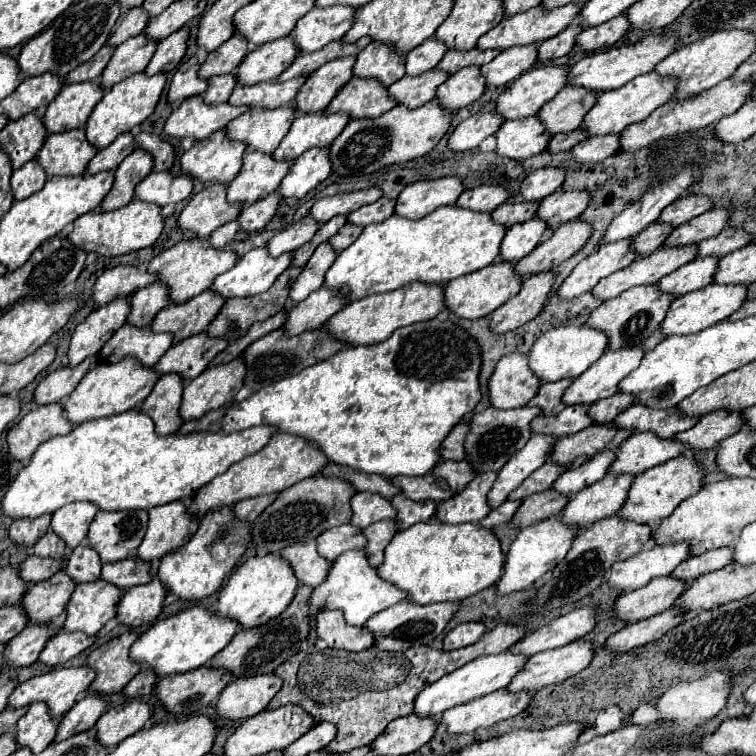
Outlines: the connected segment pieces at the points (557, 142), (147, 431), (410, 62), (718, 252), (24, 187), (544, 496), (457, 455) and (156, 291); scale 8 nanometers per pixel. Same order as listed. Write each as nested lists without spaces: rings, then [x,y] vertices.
[[[577,128],[573,132],[567,132],[567,134],[557,134],[551,138],[549,142],[549,152],[561,152],[561,150],[571,150],[575,144],[583,142],[589,134],[583,130],[583,128]]]
[[[139,408],[121,412],[117,416],[105,416],[101,420],[89,420],[73,428],[65,436],[49,438],[37,448],[31,458],[31,464],[25,466],[15,482],[9,486],[7,494],[1,500],[3,514],[11,518],[37,518],[41,514],[53,514],[65,504],[89,500],[95,502],[101,510],[149,510],[153,506],[169,504],[181,498],[193,498],[199,488],[209,484],[215,476],[223,474],[231,464],[259,452],[273,436],[277,428],[257,426],[233,434],[223,432],[191,432],[191,434],[173,434],[159,436],[155,424],[147,414],[141,414]]]
[[[431,36],[421,46],[407,52],[407,62],[405,62],[407,74],[409,76],[419,76],[419,74],[423,74],[427,70],[433,70],[441,62],[445,52],[447,52],[445,44],[441,44],[441,40]]]
[[[725,228],[717,238],[709,238],[699,244],[699,258],[725,256],[733,250],[743,248],[745,244],[749,244],[749,232],[741,232],[741,228]]]
[[[37,160],[25,162],[19,170],[13,172],[13,178],[11,178],[11,188],[13,188],[15,200],[23,200],[23,198],[29,198],[31,194],[39,192],[45,186],[45,180],[47,180],[47,174],[37,164]]]
[[[547,488],[547,492],[539,492],[539,494],[525,498],[521,508],[513,516],[511,524],[525,528],[525,526],[535,524],[539,520],[551,518],[551,516],[559,514],[567,502],[569,502],[567,496],[561,496],[561,492],[553,492],[553,488]]]
[[[459,422],[457,428],[451,430],[451,434],[441,444],[441,456],[443,456],[443,460],[463,460],[465,458],[463,440],[465,440],[467,434],[469,434],[469,424],[467,422]]]
[[[153,282],[137,290],[129,298],[129,302],[131,302],[131,314],[127,316],[127,322],[137,326],[151,326],[157,312],[169,304],[169,286]]]

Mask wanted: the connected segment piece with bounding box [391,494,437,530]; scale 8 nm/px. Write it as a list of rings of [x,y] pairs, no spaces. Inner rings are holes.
[[[403,494],[391,498],[391,502],[397,508],[397,522],[399,522],[401,530],[405,530],[405,528],[409,528],[409,526],[413,526],[417,522],[427,522],[437,510],[437,504],[433,500],[413,502]]]

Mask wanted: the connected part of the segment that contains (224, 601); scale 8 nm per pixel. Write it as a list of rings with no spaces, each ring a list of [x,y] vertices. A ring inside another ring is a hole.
[[[263,554],[263,556],[251,556],[247,558],[239,568],[233,570],[229,576],[225,588],[219,594],[219,604],[215,612],[219,616],[229,616],[239,620],[241,628],[255,628],[263,626],[271,618],[277,618],[287,604],[293,600],[295,590],[297,590],[297,576],[291,568],[291,564],[279,556],[279,554]]]

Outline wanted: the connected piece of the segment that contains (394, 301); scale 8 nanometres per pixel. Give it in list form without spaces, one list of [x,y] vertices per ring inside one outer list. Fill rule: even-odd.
[[[409,284],[409,288],[399,288],[397,292],[385,292],[385,296],[369,296],[369,300],[357,300],[357,304],[345,306],[335,314],[327,326],[333,336],[347,340],[353,346],[377,344],[391,336],[393,330],[409,326],[413,322],[423,322],[435,318],[445,310],[445,286],[441,284]]]

